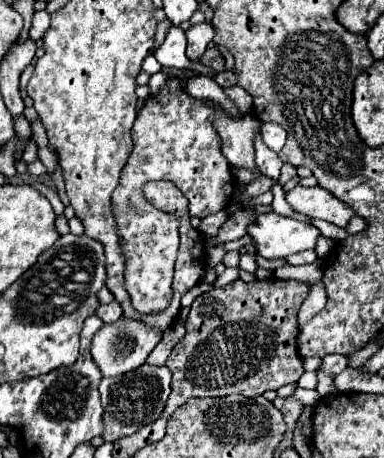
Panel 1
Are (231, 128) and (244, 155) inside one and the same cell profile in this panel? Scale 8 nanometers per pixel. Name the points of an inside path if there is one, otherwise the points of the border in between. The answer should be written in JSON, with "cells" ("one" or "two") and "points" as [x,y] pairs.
{"cells":"one","points":[[246,146]]}

